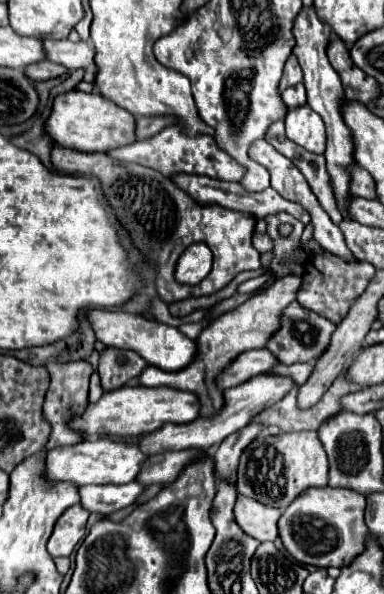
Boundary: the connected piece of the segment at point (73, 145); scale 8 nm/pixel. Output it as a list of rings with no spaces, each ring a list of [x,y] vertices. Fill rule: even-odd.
[[[68,91],[54,99],[52,113],[44,123],[44,131],[50,139],[62,147],[76,151],[108,151],[134,141],[134,115],[112,101],[104,101],[98,93],[84,91]]]

